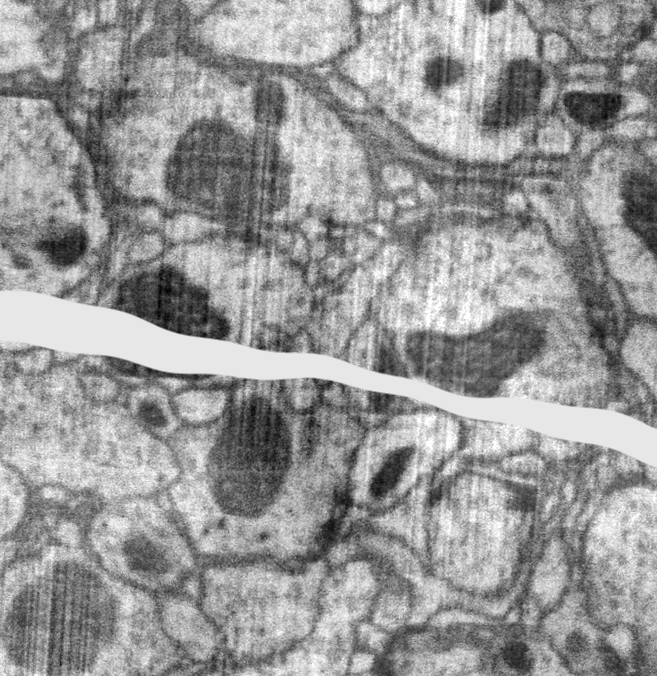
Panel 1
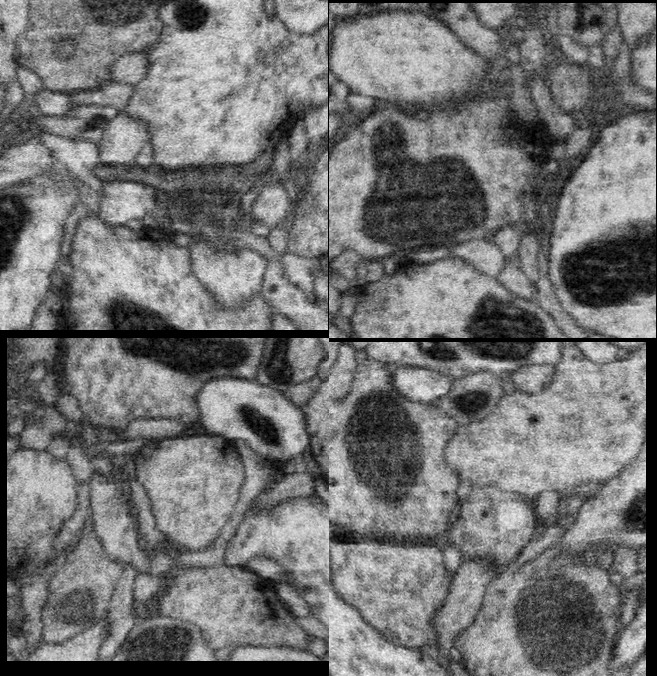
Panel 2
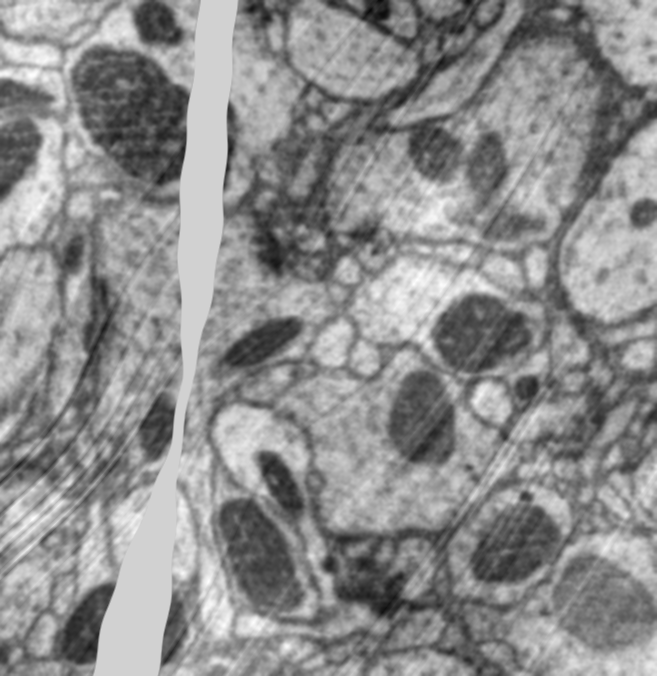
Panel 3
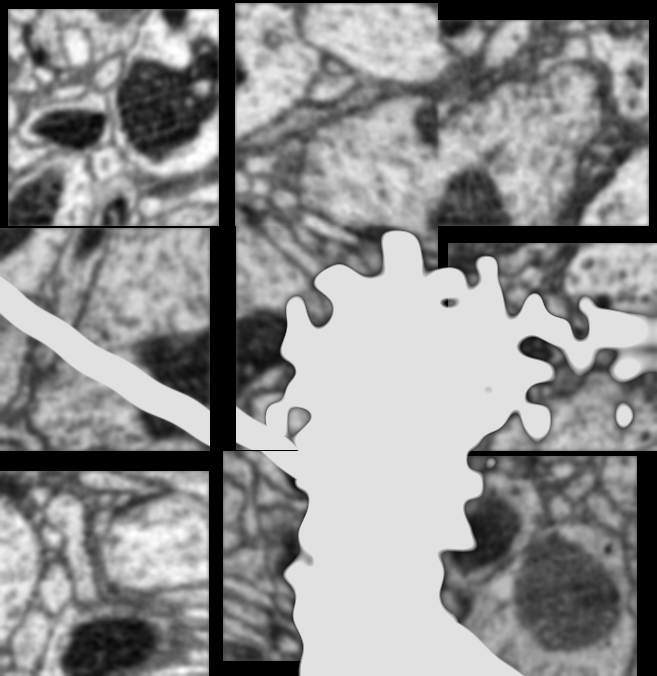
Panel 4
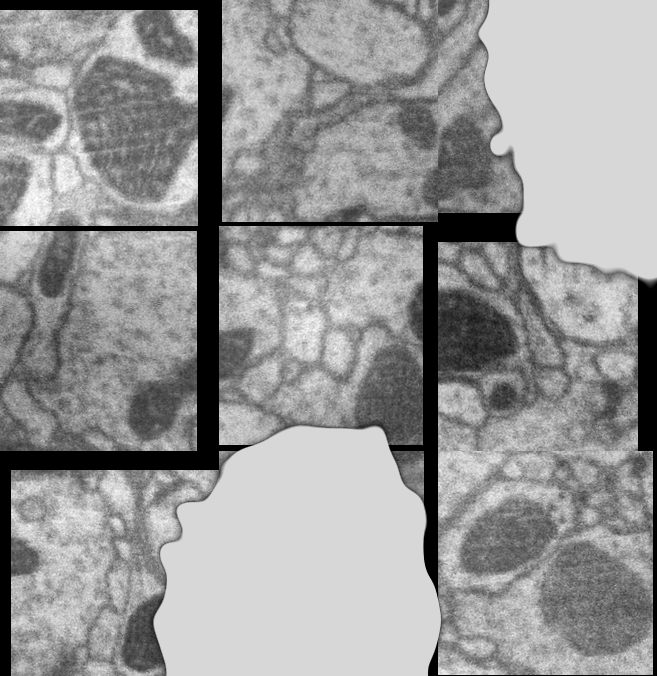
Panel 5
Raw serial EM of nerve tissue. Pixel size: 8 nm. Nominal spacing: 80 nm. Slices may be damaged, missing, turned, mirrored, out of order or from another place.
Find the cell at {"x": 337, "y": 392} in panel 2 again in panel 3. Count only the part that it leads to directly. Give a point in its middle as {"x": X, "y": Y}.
{"x": 365, "y": 357}

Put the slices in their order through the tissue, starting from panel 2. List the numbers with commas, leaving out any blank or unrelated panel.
2, 1, 4, 5, 3

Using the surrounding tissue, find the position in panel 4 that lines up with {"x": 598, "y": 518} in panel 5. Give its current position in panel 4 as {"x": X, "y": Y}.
{"x": 563, "y": 508}

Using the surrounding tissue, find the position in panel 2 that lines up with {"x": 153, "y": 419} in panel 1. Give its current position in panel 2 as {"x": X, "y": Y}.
{"x": 479, "y": 399}

